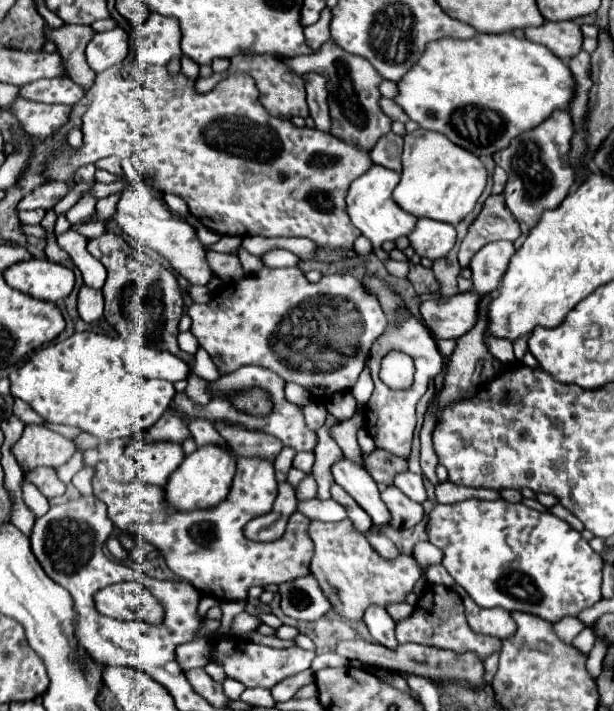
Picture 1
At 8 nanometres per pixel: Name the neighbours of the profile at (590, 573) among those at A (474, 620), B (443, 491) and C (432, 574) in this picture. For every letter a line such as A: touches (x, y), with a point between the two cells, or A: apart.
A: touches (487, 607)
B: touches (468, 499)
C: touches (448, 573)

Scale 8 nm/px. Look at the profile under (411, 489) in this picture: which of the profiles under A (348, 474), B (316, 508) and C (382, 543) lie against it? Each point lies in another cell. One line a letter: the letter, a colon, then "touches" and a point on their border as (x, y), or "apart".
A: apart
B: apart
C: apart

